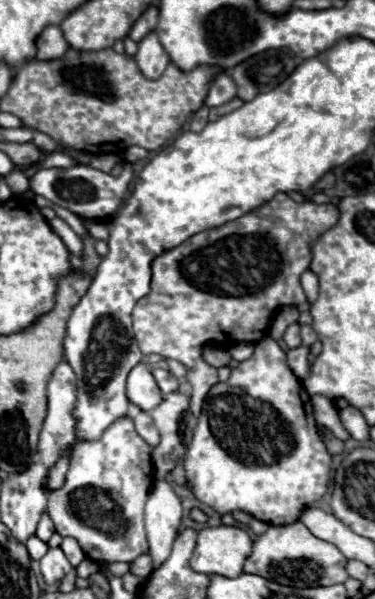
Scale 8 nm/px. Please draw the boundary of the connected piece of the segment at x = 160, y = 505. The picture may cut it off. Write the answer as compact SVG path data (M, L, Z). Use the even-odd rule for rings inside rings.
M166 480L154 482L146 502L146 534L154 568L158 568L172 550L182 522L182 504Z

